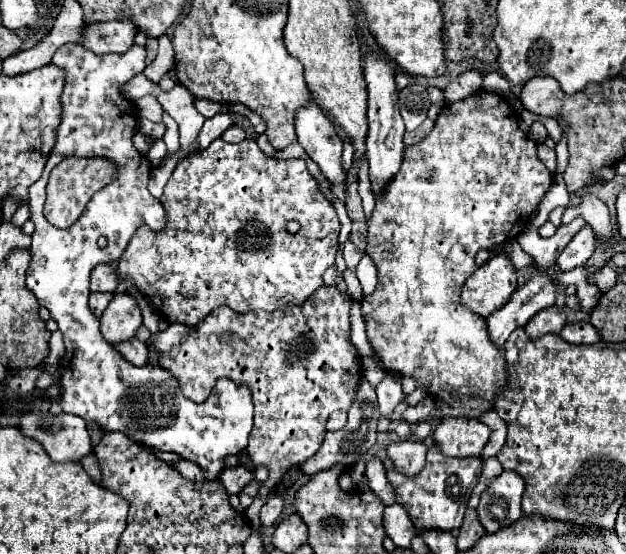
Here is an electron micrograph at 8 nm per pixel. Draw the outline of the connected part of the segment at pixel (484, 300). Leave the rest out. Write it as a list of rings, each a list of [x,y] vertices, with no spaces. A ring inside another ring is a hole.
[[[506,253],[494,255],[488,263],[478,267],[462,287],[462,305],[474,313],[488,317],[502,303],[510,299],[516,289],[516,267]]]

